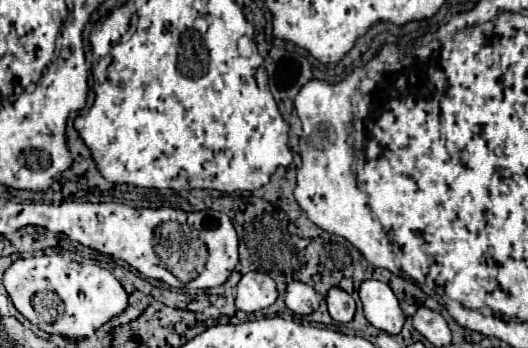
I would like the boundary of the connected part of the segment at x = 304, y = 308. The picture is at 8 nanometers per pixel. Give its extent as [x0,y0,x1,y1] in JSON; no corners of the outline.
[284,281,320,315]

